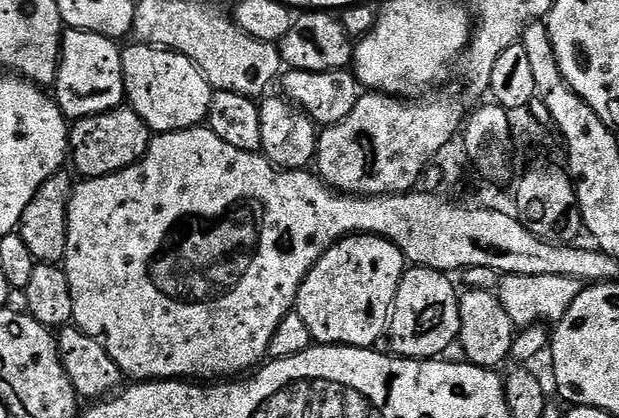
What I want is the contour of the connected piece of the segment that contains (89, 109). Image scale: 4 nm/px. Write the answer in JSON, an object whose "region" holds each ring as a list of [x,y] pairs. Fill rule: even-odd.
{"region":[[[64,30],[63,47],[59,50],[59,68],[53,84],[53,98],[68,121],[109,113],[124,106],[127,94],[120,44],[107,35],[98,35],[92,31]]]}

